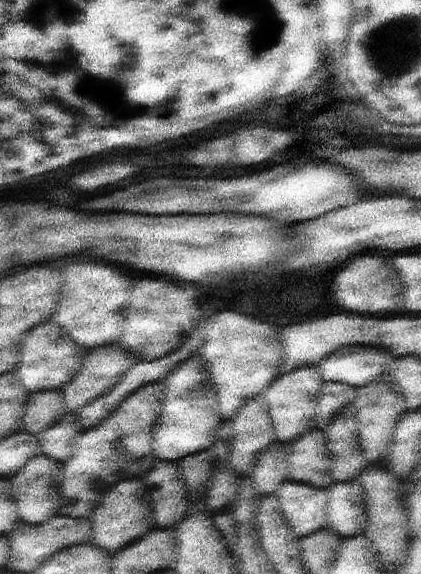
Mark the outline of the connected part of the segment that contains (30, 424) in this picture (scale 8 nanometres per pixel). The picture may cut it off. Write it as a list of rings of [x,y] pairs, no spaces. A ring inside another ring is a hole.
[[[69,383],[61,385],[61,387],[47,387],[45,391],[29,391],[29,399],[27,399],[27,411],[23,411],[23,425],[27,429],[23,429],[28,433],[41,435],[48,429],[53,429],[59,421],[62,421],[67,414],[75,413],[69,409],[69,403],[67,403],[67,393],[65,393],[65,387]]]

